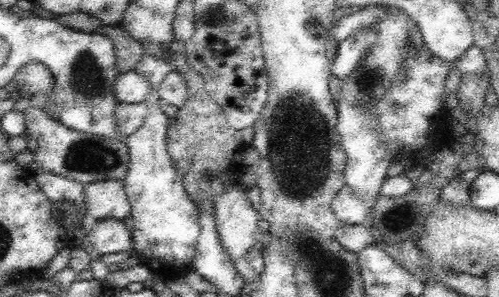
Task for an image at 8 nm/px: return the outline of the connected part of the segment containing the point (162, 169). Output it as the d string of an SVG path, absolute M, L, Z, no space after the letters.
M145 51L134 70L149 80L150 91L143 103L149 107L150 113L133 135L125 137L130 161L122 183L131 204L130 216L135 222L130 230L133 243L125 251L104 255L102 261L107 266L117 265L135 255L143 265L149 266L156 278L166 281L185 276L194 269L193 258L201 231L200 209L184 190L183 178L168 153L167 131L172 120L163 111L159 87L172 70L171 64Z

